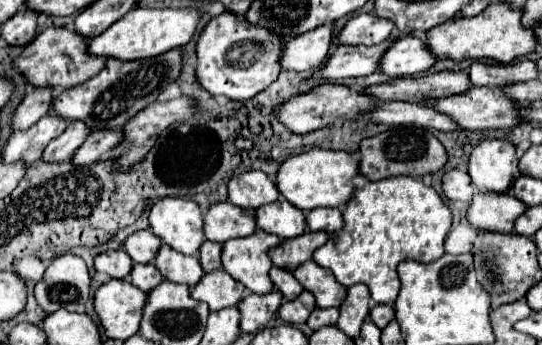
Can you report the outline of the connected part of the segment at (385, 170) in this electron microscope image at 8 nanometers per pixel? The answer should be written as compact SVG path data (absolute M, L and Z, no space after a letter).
M395 127L385 133L361 141L361 175L371 181L409 175L409 177L423 177L425 173L437 173L447 163L447 151L443 143L429 131L421 127Z

